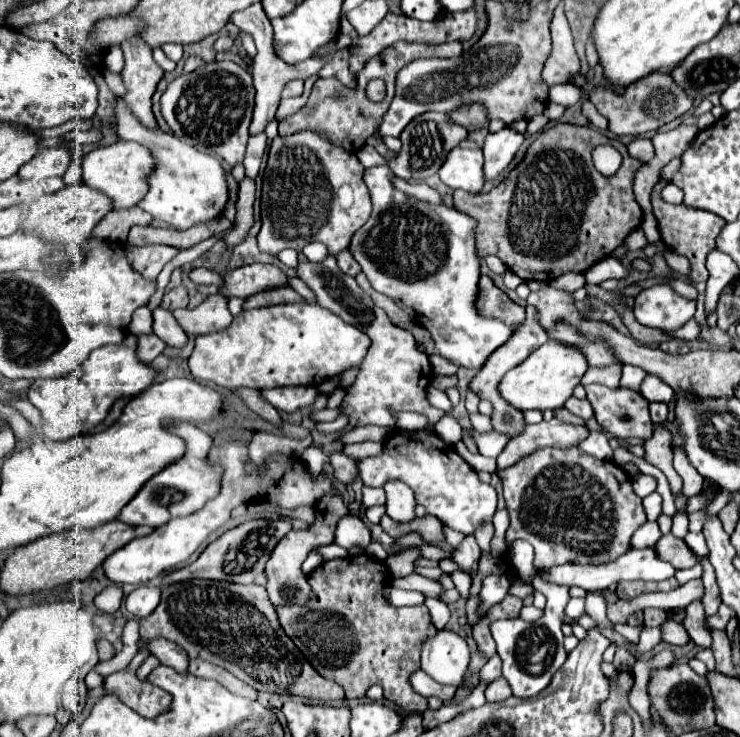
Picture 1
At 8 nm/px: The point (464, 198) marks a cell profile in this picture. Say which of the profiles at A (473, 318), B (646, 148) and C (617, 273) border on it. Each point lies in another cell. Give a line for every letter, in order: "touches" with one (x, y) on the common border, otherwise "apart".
A: touches (475, 228)
B: touches (633, 157)
C: touches (596, 262)

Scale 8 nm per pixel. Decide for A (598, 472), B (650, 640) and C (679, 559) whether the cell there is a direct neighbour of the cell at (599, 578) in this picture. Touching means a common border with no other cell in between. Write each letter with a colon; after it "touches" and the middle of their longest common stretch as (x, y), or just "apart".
A: touches (583, 564)
B: apart
C: touches (663, 560)

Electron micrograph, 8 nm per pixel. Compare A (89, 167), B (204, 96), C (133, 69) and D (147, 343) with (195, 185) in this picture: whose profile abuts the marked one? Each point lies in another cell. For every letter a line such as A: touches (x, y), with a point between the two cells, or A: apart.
A: touches (154, 158)
B: touches (197, 148)
C: touches (136, 115)
D: apart

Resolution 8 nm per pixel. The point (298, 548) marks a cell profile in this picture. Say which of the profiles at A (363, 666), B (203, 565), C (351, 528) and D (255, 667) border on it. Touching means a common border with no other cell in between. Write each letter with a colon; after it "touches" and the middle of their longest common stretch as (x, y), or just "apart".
A: touches (309, 590)
B: touches (274, 547)
C: touches (336, 525)
D: touches (268, 596)

